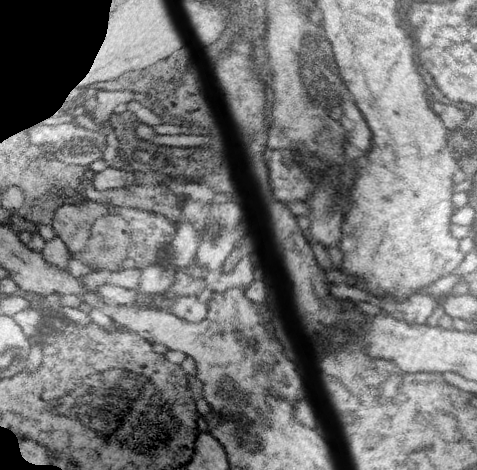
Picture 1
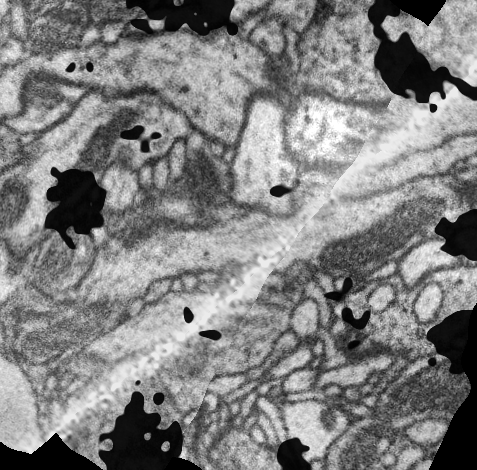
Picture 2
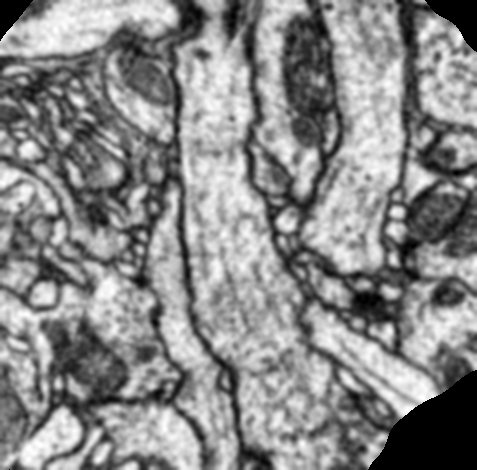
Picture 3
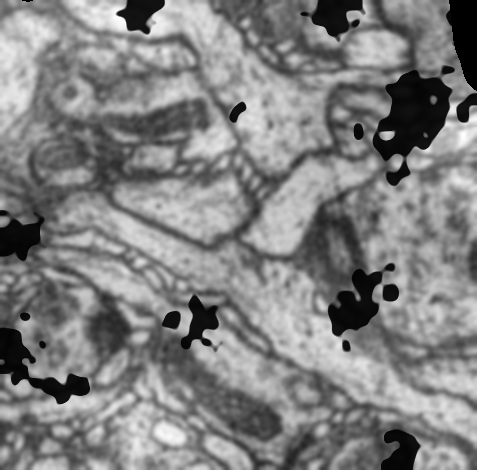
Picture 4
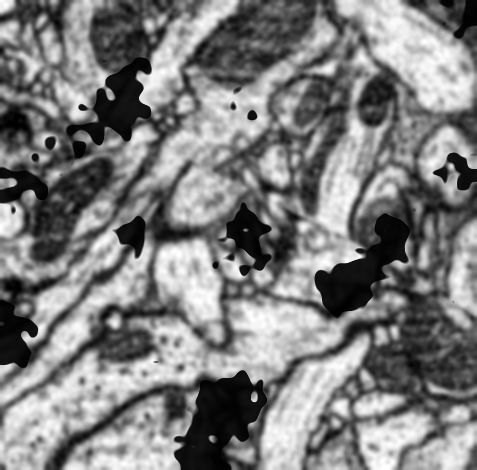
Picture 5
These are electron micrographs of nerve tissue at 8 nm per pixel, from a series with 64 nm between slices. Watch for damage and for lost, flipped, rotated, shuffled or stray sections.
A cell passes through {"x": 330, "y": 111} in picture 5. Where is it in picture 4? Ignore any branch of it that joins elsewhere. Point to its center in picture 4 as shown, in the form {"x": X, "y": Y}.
{"x": 134, "y": 109}

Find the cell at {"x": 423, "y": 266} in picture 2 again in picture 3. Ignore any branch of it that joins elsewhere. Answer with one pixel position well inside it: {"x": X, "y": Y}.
{"x": 63, "y": 432}

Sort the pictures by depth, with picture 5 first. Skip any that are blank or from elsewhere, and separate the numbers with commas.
5, 2, 4, 1, 3

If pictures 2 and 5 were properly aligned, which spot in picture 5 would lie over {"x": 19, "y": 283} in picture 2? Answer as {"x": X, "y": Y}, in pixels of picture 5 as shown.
{"x": 338, "y": 61}

